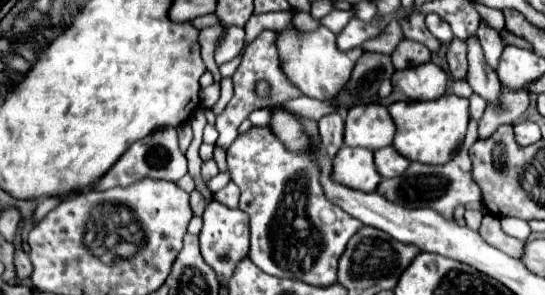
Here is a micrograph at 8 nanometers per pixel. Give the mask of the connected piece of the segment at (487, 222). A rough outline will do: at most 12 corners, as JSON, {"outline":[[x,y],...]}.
{"outline":[[482,218],[478,234],[490,246],[518,258],[524,242],[504,234],[498,218]]}

